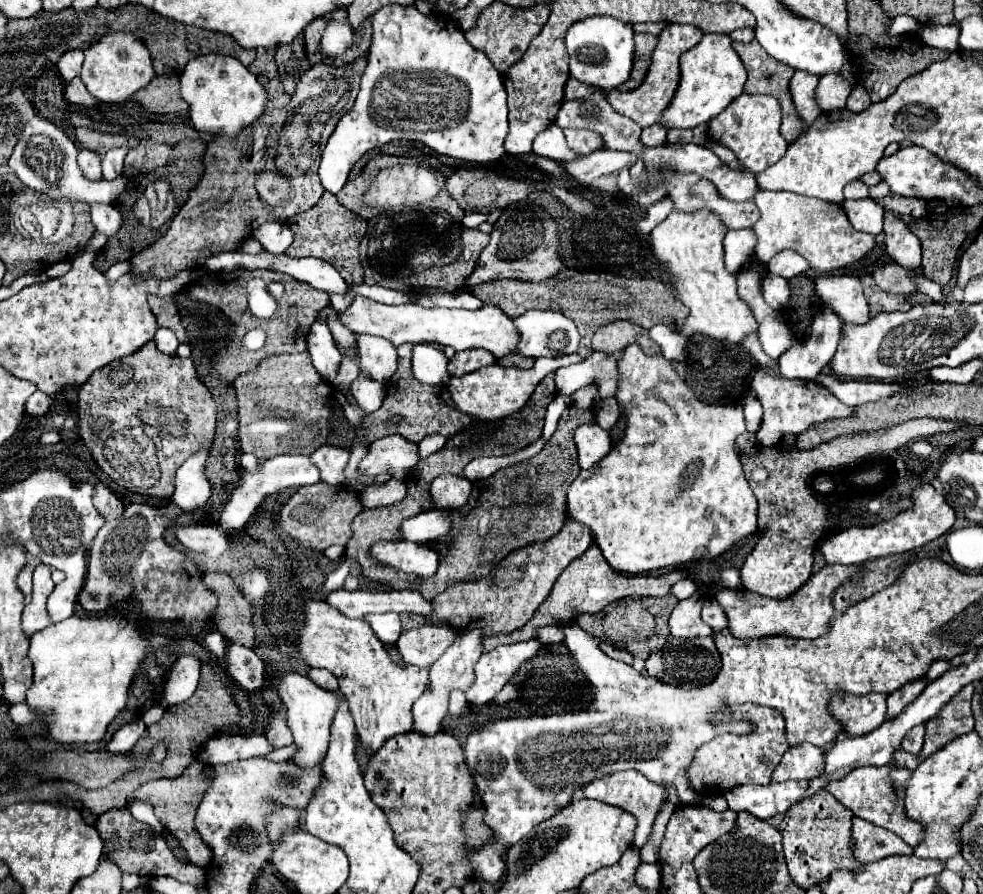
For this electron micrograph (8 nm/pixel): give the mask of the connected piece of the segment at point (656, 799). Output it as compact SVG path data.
M625 770L625 772L615 772L615 774L607 774L603 778L597 778L593 782L589 782L587 786L583 786L583 794L587 798L595 798L595 800L601 800L601 802L607 802L607 804L613 804L613 806L619 806L627 812L631 812L639 826L637 826L637 836L635 836L635 846L637 848L643 848L651 836L651 828L653 828L653 822L663 806L663 802L667 800L667 790L665 786L661 784L653 784L651 780L647 780L641 772L637 770Z

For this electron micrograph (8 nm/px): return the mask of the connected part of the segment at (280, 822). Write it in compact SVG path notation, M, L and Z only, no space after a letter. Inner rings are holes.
M277 808L269 818L267 818L267 834L271 842L279 842L283 838L285 830L297 828L301 822L301 812L295 808Z

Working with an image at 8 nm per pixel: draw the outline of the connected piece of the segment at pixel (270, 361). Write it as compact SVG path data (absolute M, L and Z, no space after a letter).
M309 352L271 356L259 362L255 372L243 374L235 380L235 392L239 402L239 442L243 452L251 452L263 460L279 454L313 454L323 446L331 434L331 384L317 374L311 364Z

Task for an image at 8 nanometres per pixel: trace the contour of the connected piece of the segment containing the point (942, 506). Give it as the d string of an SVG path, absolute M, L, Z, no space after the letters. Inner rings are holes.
M917 484L913 490L913 508L907 512L897 514L891 520L883 520L875 526L851 527L836 534L830 535L823 544L821 552L827 562L839 562L839 564L863 564L871 558L881 558L889 554L907 552L913 548L919 548L941 534L949 532L955 522L953 508L945 502L945 498L933 488L933 484Z

